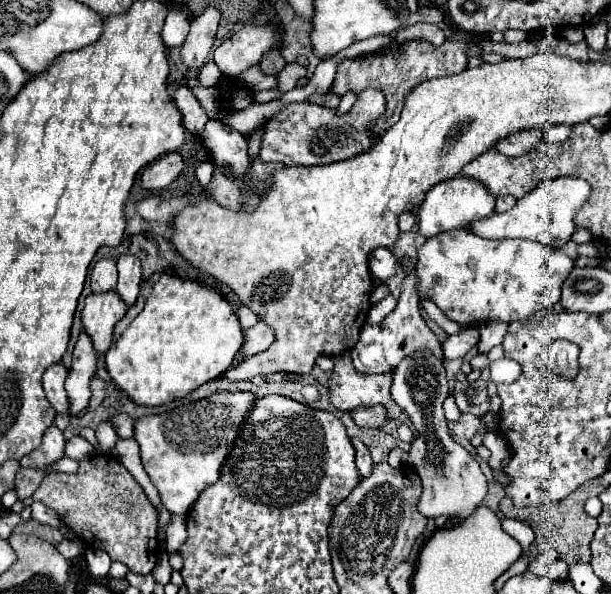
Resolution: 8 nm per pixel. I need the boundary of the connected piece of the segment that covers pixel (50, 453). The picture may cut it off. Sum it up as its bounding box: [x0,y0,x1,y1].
[20,426,64,468]

